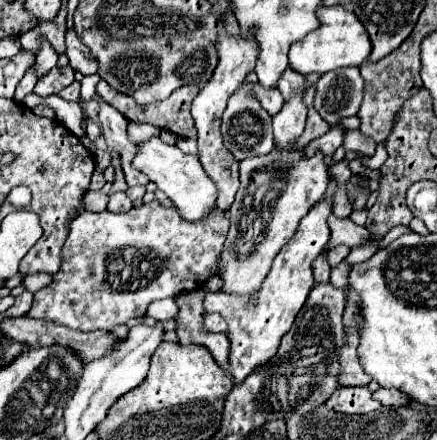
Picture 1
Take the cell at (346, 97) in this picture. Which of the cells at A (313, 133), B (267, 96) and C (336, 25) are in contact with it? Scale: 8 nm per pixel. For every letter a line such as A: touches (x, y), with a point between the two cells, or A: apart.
A: touches (316, 110)
B: apart
C: touches (340, 68)

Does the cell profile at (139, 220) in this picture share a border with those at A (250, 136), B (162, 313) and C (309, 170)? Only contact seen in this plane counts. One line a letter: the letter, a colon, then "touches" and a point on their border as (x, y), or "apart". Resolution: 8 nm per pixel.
A: apart
B: touches (155, 300)
C: touches (223, 244)

